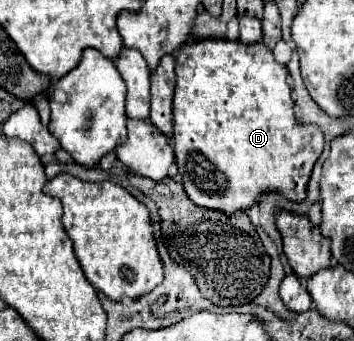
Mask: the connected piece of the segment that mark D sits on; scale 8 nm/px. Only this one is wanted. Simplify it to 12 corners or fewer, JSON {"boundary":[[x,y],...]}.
{"boundary":[[263,44],[177,54],[187,196],[307,198],[323,132]]}

